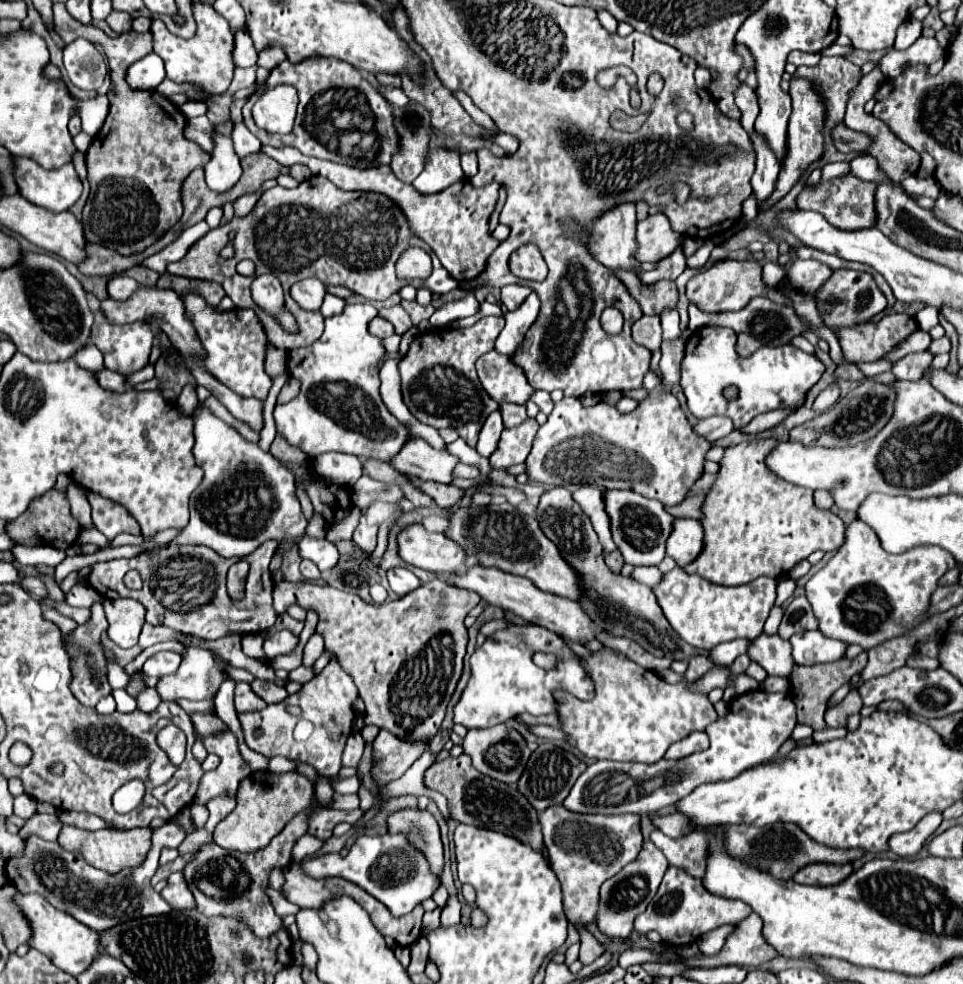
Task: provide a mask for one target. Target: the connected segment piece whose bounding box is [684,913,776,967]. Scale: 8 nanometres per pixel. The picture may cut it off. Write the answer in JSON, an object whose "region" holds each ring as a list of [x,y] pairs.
{"region":[[[750,913],[744,921],[736,925],[736,931],[728,937],[724,949],[712,957],[684,959],[692,967],[720,967],[720,965],[748,965],[758,967],[776,957],[774,947],[768,947],[762,939],[762,919],[756,913]]]}

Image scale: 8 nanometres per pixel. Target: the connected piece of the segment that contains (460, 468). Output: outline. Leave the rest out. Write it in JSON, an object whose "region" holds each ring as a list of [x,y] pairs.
{"region":[[[458,464],[453,473],[456,478],[476,479],[480,477],[478,469],[474,469],[474,467],[465,464]]]}

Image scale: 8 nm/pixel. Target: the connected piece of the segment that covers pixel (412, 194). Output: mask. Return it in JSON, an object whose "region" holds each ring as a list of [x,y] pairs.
{"region":[[[264,145],[262,151],[266,155],[270,155],[272,159],[278,159],[278,163],[282,163],[282,165],[304,163],[310,167],[312,175],[322,175],[322,177],[330,179],[342,191],[374,191],[374,193],[379,192],[390,197],[390,199],[394,199],[394,203],[398,203],[398,207],[406,215],[406,219],[410,223],[410,231],[416,237],[424,239],[432,247],[432,251],[438,255],[438,259],[446,267],[446,271],[460,283],[474,279],[484,269],[488,255],[500,244],[498,240],[491,237],[489,231],[490,213],[496,205],[498,191],[500,191],[498,183],[490,183],[486,187],[474,189],[468,179],[460,179],[458,183],[450,185],[448,189],[444,189],[440,193],[422,195],[412,185],[396,179],[390,165],[368,167],[368,169],[338,165],[332,161],[302,155],[294,147]]]}

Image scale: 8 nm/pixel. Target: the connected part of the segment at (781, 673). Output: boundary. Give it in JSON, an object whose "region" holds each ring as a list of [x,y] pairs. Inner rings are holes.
{"region":[[[764,633],[756,637],[748,647],[748,655],[752,661],[760,663],[768,671],[768,675],[776,675],[784,679],[790,677],[790,671],[796,665],[790,643],[778,635]]]}

